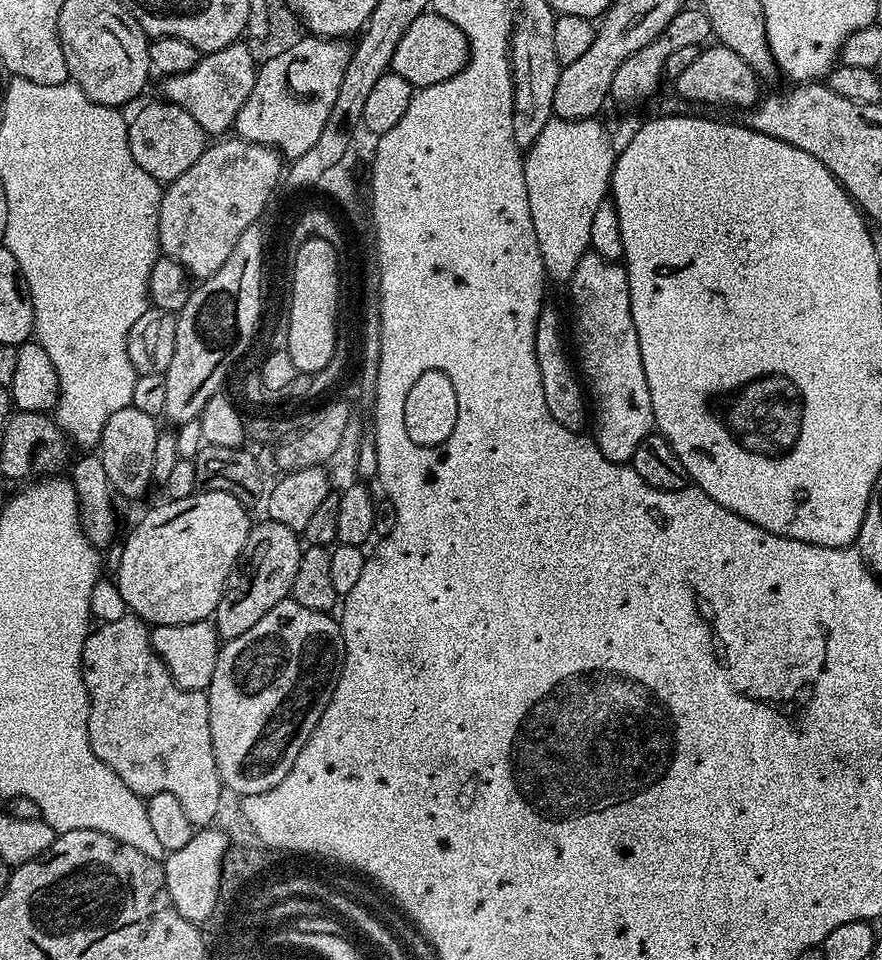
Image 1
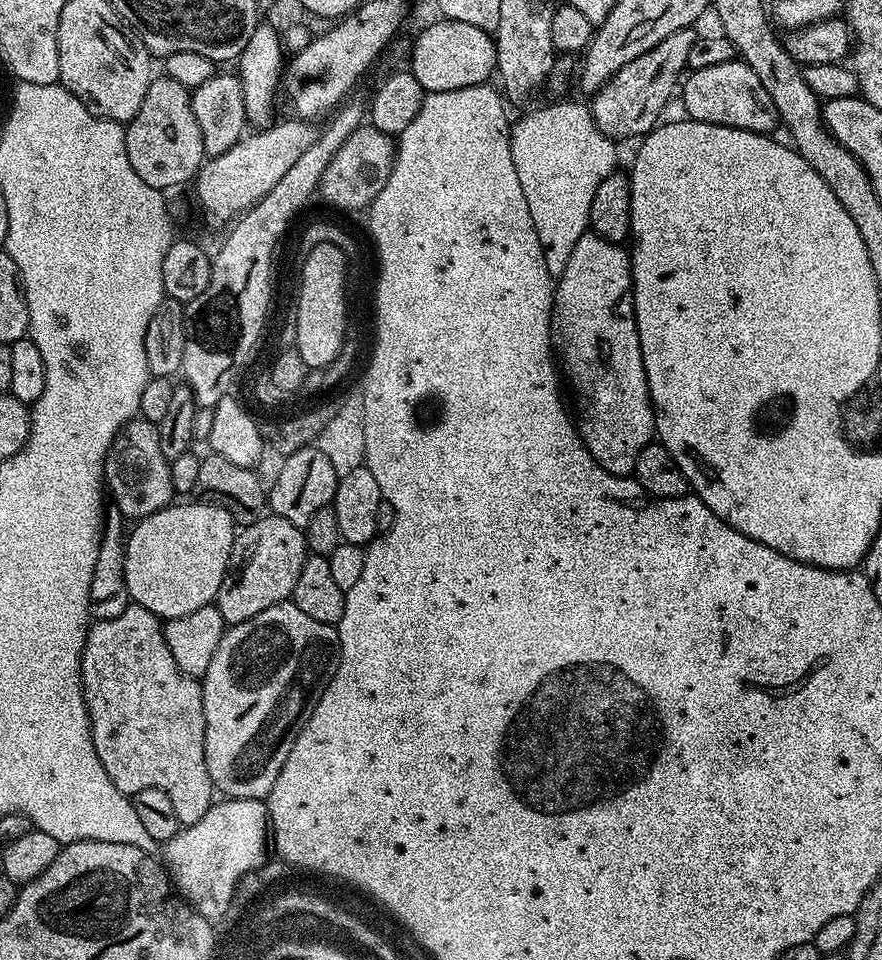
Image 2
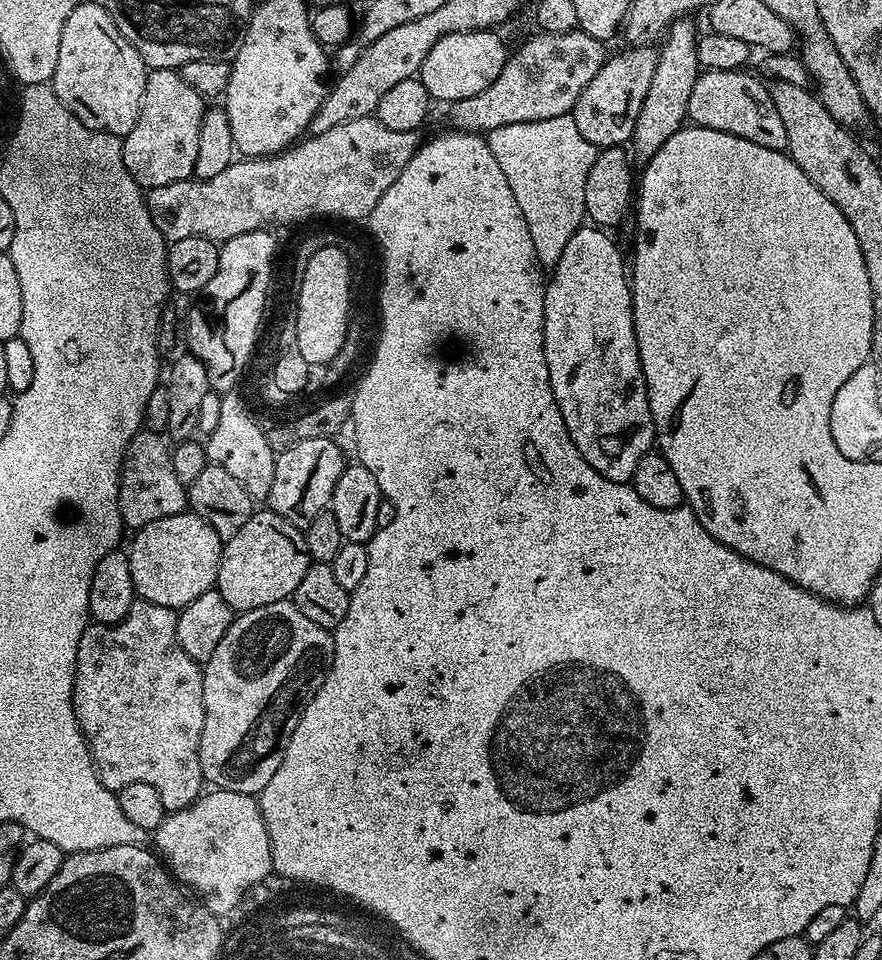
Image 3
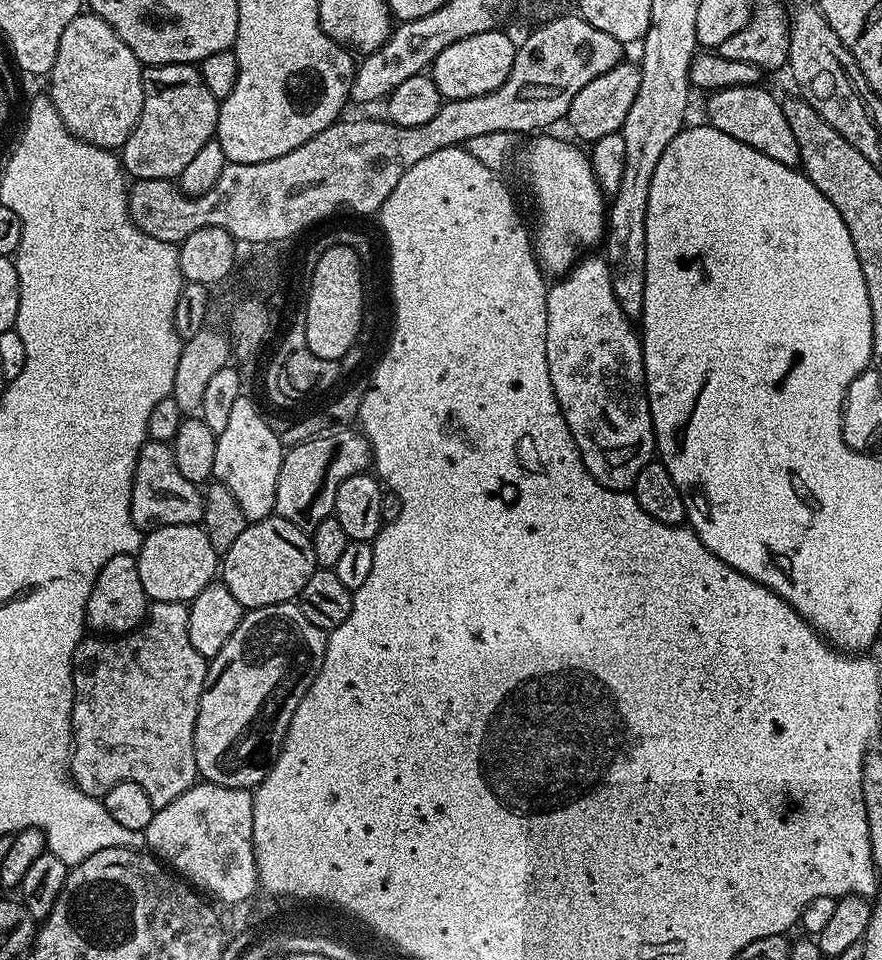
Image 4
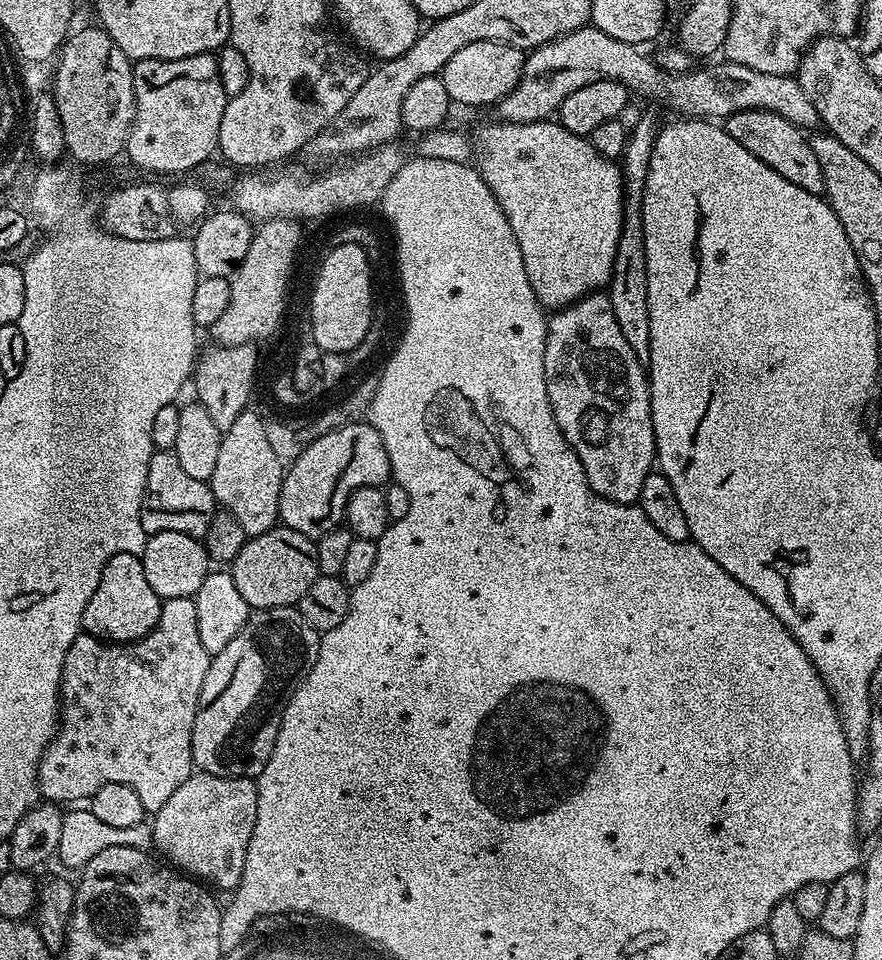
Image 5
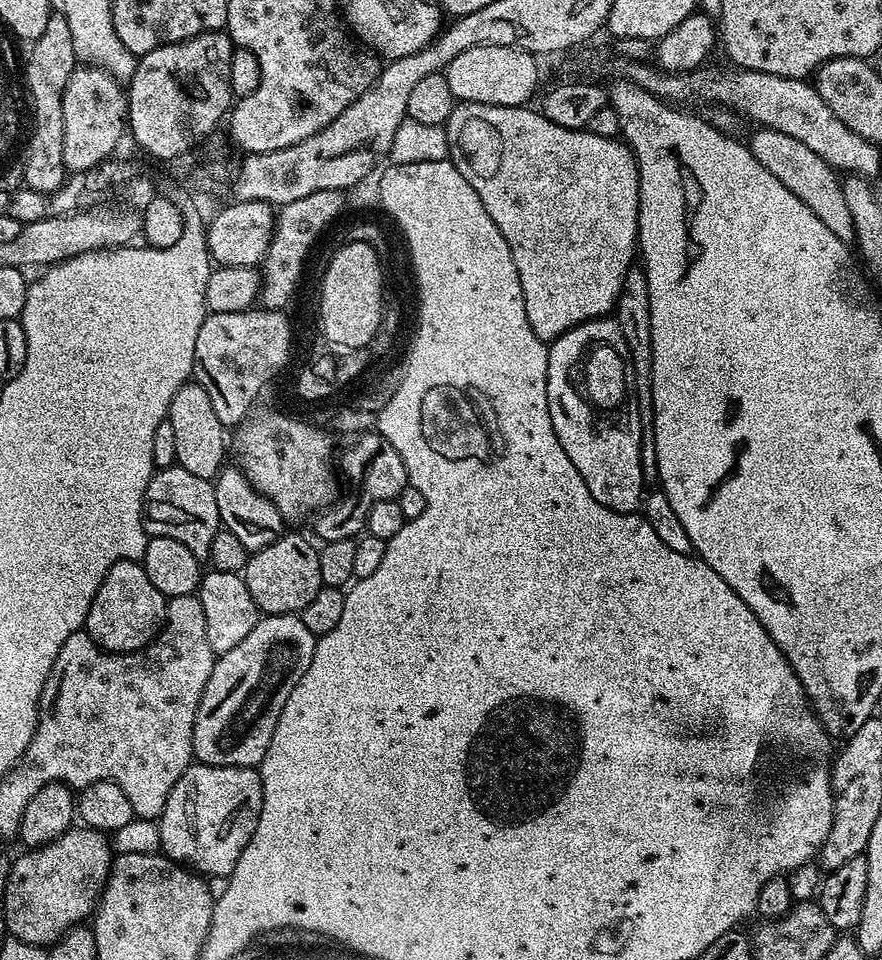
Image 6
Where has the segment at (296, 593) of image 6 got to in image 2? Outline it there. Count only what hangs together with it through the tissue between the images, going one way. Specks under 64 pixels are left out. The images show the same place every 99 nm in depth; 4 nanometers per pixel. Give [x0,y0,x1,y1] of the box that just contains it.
[214,514,305,625]

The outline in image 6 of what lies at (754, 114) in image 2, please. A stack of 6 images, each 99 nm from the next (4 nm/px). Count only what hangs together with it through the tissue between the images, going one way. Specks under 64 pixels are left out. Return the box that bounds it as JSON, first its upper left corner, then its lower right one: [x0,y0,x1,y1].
[747,127,856,245]

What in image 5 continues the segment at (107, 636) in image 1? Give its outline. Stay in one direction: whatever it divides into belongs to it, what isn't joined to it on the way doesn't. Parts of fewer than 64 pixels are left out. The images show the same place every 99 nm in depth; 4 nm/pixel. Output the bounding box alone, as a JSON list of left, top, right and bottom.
[38,596,209,813]

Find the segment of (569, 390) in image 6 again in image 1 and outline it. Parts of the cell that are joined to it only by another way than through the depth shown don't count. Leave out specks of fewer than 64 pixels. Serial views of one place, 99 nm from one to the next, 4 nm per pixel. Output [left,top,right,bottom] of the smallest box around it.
[570,250,654,464]

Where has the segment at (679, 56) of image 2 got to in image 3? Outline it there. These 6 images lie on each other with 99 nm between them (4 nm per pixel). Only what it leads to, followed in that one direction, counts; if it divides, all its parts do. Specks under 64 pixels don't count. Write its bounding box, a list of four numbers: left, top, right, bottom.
[570,43,660,150]

